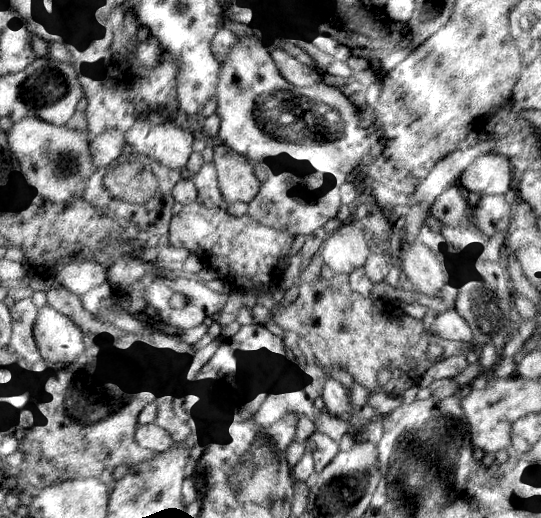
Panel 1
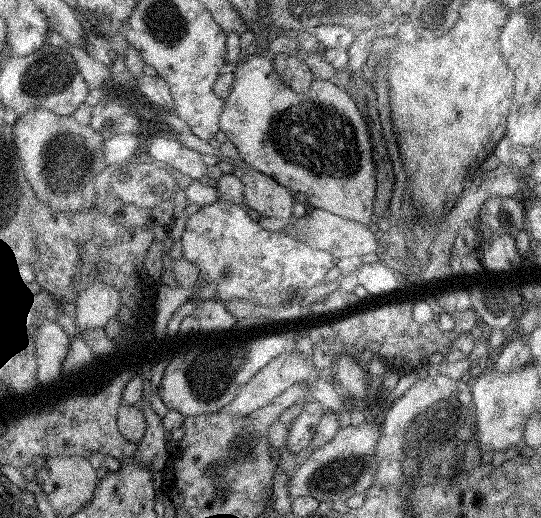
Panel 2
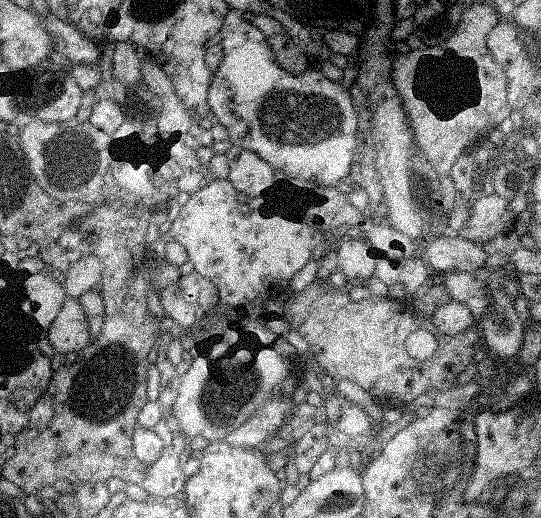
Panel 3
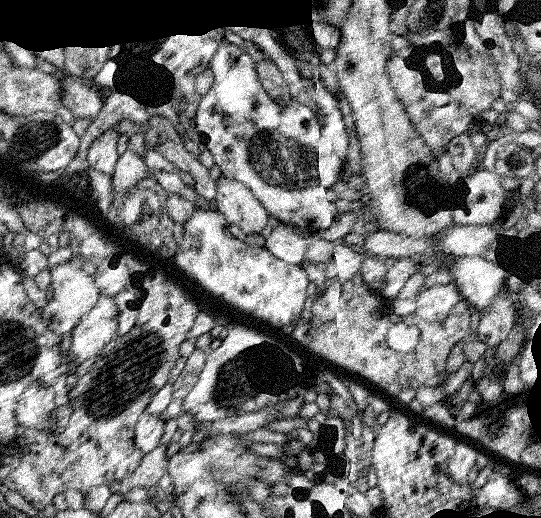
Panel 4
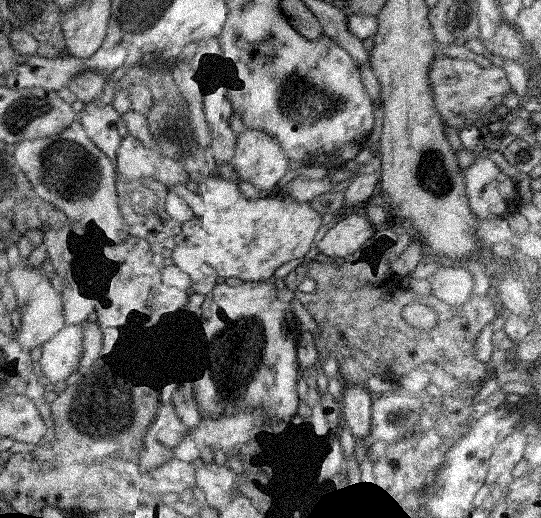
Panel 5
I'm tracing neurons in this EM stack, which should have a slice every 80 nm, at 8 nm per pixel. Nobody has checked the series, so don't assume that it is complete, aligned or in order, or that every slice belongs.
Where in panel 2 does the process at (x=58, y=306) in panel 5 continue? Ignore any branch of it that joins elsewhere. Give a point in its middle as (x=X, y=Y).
(x=53, y=346)

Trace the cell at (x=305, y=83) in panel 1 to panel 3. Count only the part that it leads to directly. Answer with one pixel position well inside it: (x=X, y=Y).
(x=289, y=56)

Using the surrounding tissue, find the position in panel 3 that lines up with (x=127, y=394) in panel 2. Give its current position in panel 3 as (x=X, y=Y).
(x=138, y=421)

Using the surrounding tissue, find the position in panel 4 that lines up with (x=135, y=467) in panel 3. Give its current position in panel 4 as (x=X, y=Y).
(x=127, y=461)

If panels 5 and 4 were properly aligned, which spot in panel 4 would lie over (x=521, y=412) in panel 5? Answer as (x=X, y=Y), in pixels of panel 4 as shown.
(x=491, y=430)

